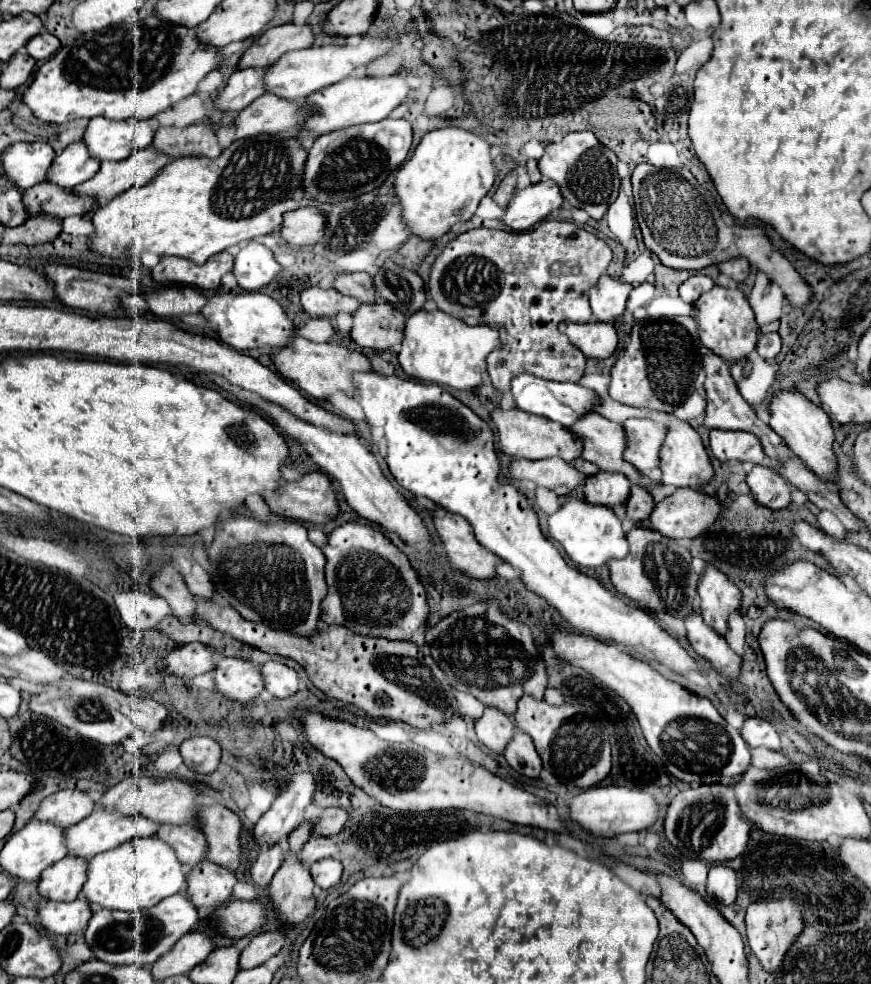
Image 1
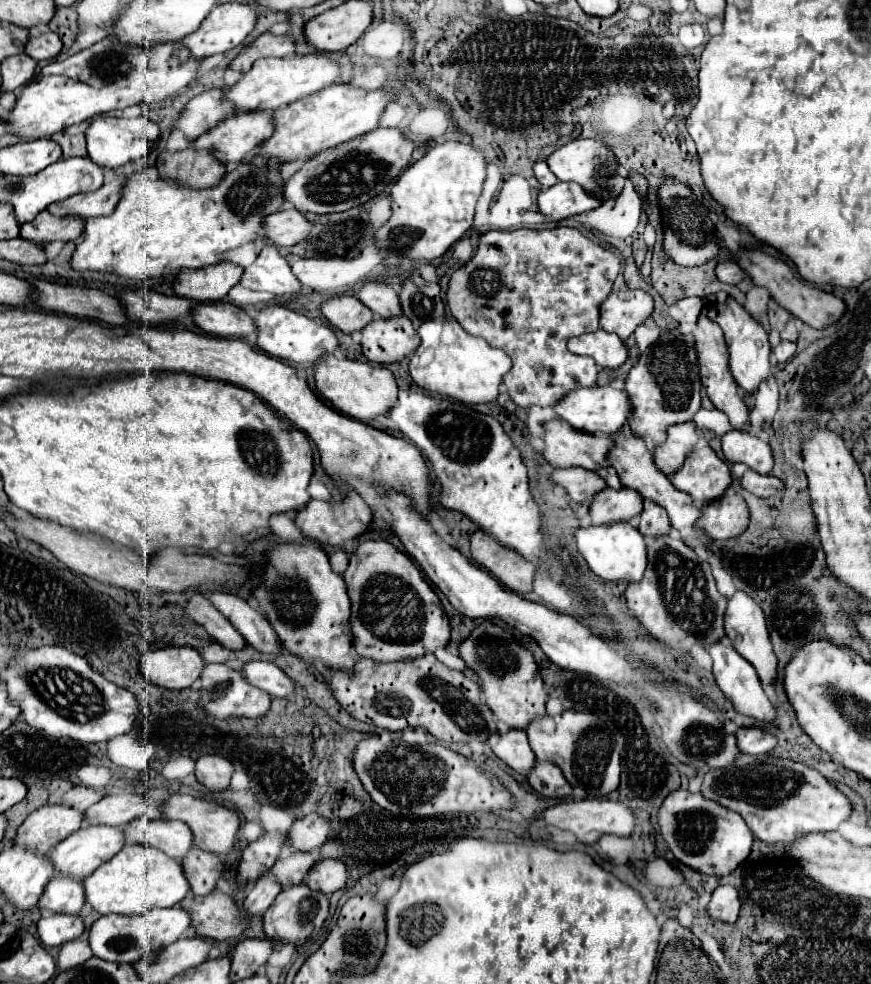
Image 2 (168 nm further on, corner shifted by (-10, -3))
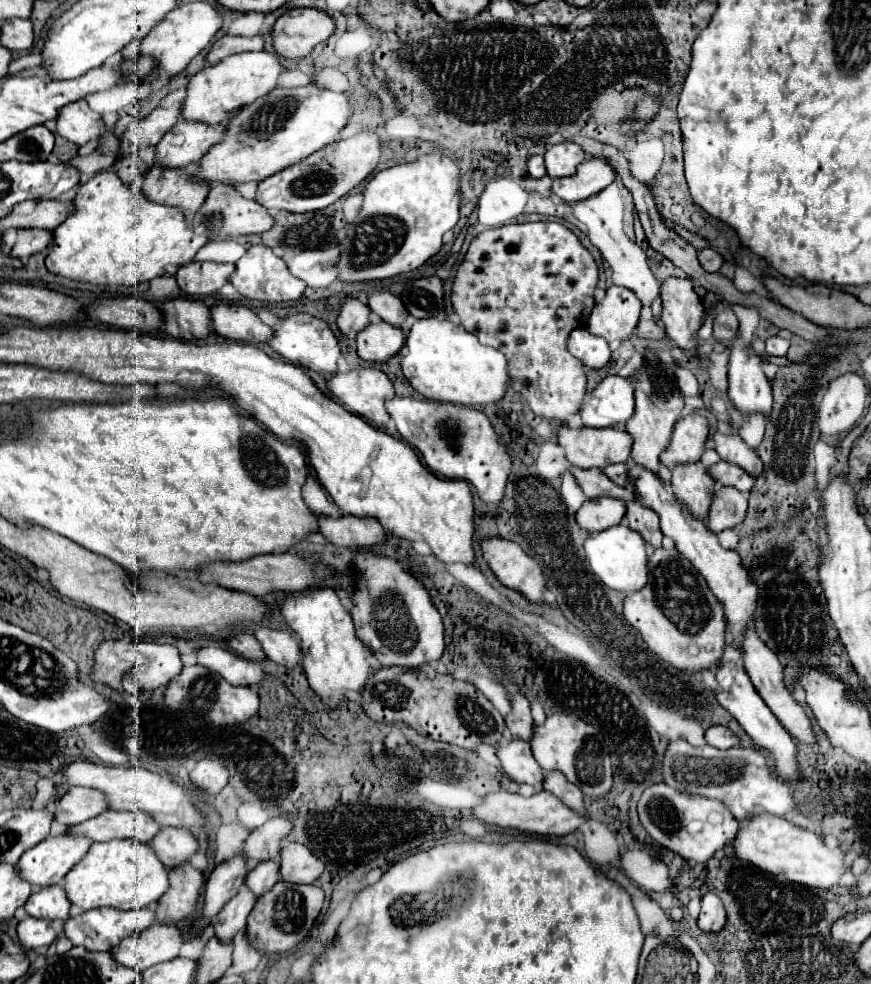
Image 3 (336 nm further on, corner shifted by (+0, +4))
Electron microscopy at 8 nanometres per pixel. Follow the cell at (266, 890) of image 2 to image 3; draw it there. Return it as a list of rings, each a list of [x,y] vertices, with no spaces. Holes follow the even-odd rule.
[[[241,887],[241,891],[221,909],[221,913],[215,917],[213,921],[213,929],[215,929],[215,937],[221,943],[231,943],[233,937],[245,929],[247,925],[247,915],[251,913],[253,905],[255,905],[255,895],[247,889]]]

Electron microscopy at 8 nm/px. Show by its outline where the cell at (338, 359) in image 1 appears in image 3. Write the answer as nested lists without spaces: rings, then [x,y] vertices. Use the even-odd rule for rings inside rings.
[[[361,367],[347,373],[335,373],[329,379],[329,391],[339,403],[343,403],[351,413],[367,419],[377,427],[385,427],[389,413],[385,401],[395,397],[391,379],[373,367]]]

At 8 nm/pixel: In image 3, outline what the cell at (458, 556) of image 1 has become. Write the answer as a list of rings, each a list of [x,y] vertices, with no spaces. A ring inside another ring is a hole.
[[[493,537],[485,539],[481,549],[485,561],[505,587],[519,591],[531,603],[543,603],[547,583],[541,567],[517,543]]]

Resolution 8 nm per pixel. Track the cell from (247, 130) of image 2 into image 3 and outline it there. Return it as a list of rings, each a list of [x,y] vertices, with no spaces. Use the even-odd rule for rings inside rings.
[[[183,119],[161,137],[155,147],[157,153],[153,161],[163,163],[165,167],[193,165],[209,151],[211,145],[221,141],[225,127],[225,123],[217,127],[207,127],[205,123],[193,123]]]

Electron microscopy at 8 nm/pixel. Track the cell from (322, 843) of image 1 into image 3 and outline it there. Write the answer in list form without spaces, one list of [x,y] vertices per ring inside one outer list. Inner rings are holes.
[[[261,861],[255,869],[247,873],[245,885],[253,891],[255,897],[265,895],[275,883],[279,881],[279,863],[275,861]]]

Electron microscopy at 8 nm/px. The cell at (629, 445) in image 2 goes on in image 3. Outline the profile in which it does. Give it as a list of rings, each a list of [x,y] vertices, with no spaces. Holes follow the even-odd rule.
[[[631,463],[631,473],[629,473],[631,485],[635,487],[637,493],[637,501],[643,503],[645,507],[653,509],[659,517],[661,517],[661,531],[663,535],[671,537],[677,545],[677,551],[687,557],[691,561],[691,565],[705,577],[707,587],[711,589],[711,593],[719,599],[719,603],[723,605],[725,611],[725,621],[727,627],[733,635],[733,647],[741,651],[741,639],[745,635],[745,631],[749,627],[753,627],[753,619],[755,619],[755,603],[757,603],[757,587],[753,583],[753,579],[747,575],[747,569],[743,567],[737,551],[729,551],[723,549],[715,537],[715,533],[707,531],[707,525],[699,519],[693,519],[687,511],[687,507],[675,499],[675,495],[669,491],[669,487],[665,487],[659,479],[655,479],[655,475],[635,463]]]

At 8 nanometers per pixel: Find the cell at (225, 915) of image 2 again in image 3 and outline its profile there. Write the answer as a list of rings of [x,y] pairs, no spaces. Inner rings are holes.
[[[189,863],[187,867],[175,867],[175,871],[169,871],[169,879],[171,887],[155,907],[155,921],[159,923],[177,923],[189,917],[195,911],[199,889],[203,885],[201,871]]]

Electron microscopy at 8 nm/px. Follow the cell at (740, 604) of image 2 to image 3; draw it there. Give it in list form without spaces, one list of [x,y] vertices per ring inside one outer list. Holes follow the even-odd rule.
[[[747,631],[745,639],[743,639],[743,663],[745,663],[745,669],[757,689],[757,693],[761,695],[761,699],[767,703],[767,707],[771,709],[771,713],[779,719],[779,723],[787,729],[787,733],[805,743],[805,745],[815,745],[817,739],[815,739],[815,733],[813,733],[813,727],[811,727],[811,721],[807,717],[807,713],[803,711],[803,707],[791,697],[789,689],[785,687],[785,681],[783,681],[783,667],[777,659],[777,655],[755,635],[755,631]]]

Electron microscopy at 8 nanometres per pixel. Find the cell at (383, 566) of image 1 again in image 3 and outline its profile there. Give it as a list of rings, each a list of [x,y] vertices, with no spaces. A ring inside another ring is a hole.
[[[373,553],[355,559],[359,583],[353,595],[353,623],[357,637],[371,649],[381,667],[421,667],[443,655],[443,623],[425,587],[397,561]]]

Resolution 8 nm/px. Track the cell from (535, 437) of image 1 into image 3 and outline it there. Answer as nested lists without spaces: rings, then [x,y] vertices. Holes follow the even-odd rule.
[[[563,425],[559,429],[559,445],[565,449],[567,459],[581,469],[603,469],[611,463],[627,463],[631,455],[631,435],[619,429],[573,429]]]

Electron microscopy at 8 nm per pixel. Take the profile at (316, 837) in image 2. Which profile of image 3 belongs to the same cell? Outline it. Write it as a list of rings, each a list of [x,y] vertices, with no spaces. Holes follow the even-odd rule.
[[[273,817],[261,827],[253,829],[243,843],[241,853],[247,855],[249,863],[279,859],[279,841],[291,831],[291,821],[283,817]]]

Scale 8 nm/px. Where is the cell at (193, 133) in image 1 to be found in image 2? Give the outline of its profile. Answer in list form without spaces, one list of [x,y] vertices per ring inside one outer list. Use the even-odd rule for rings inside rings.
[[[193,146],[179,152],[163,150],[157,158],[157,170],[163,178],[175,178],[195,190],[215,186],[227,172],[225,164],[211,150],[197,150]]]

